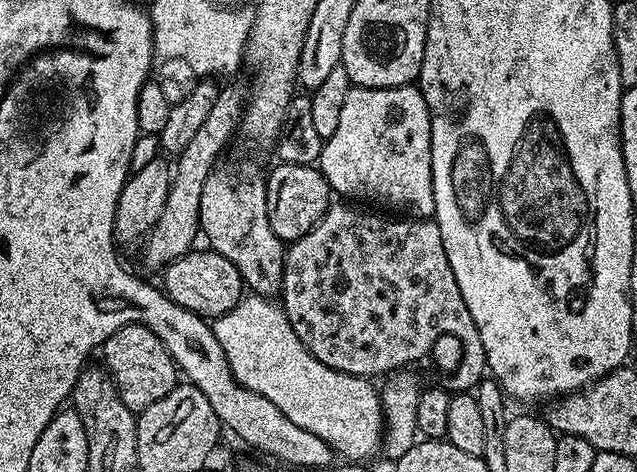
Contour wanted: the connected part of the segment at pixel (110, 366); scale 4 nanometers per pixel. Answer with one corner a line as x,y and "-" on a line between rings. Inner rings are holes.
128,324
115,330
115,334
105,340
104,352
103,364
115,382
119,398
123,398
123,406
127,406
135,414
147,410
147,406
155,406
159,398
171,394
173,387
179,383
179,369
173,363
171,354
147,326

